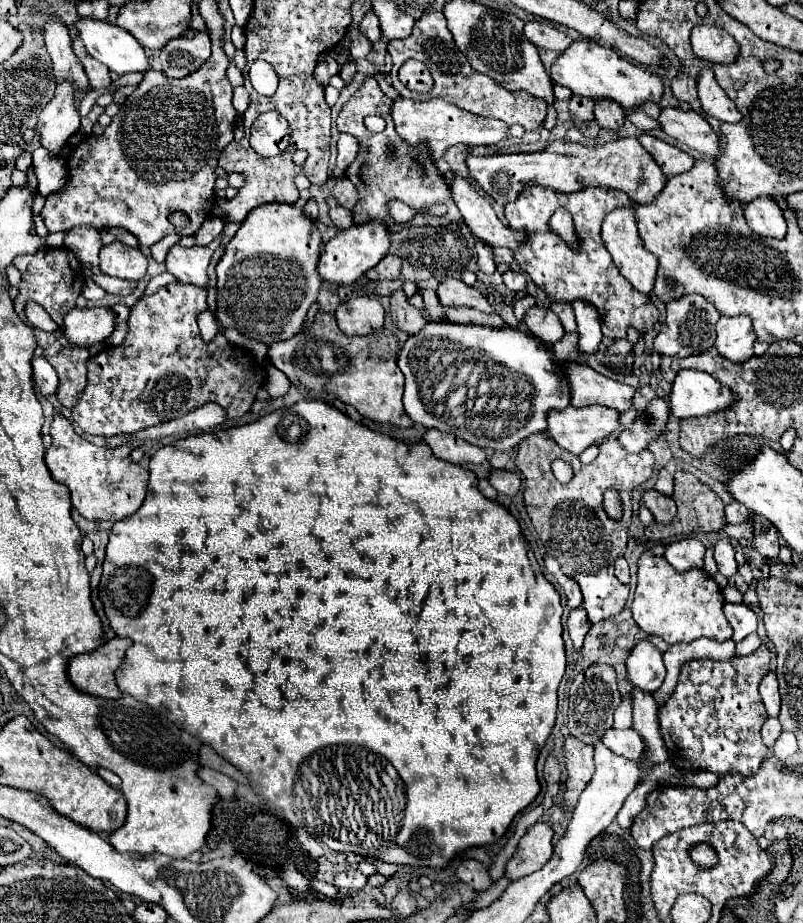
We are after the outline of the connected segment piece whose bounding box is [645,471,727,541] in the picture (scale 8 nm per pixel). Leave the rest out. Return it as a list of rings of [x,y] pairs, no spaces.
[[[677,471],[675,473],[675,493],[673,493],[675,501],[677,501],[677,515],[669,525],[659,525],[653,523],[651,527],[645,527],[645,535],[651,541],[661,541],[667,537],[687,537],[687,535],[695,535],[695,533],[711,533],[711,531],[719,531],[727,525],[725,521],[725,511],[723,511],[723,501],[721,497],[711,491],[707,485],[703,485],[695,475],[687,473],[687,471]]]

